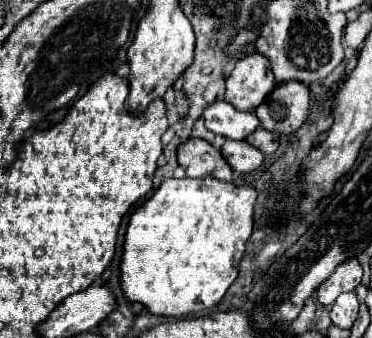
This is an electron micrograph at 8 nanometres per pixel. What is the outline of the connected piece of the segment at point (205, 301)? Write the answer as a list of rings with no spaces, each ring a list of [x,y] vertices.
[[[169,178],[135,210],[125,234],[121,258],[121,288],[131,302],[141,302],[159,316],[187,316],[219,304],[237,278],[237,264],[253,232],[253,208],[259,192],[253,186],[235,186],[217,178]]]

